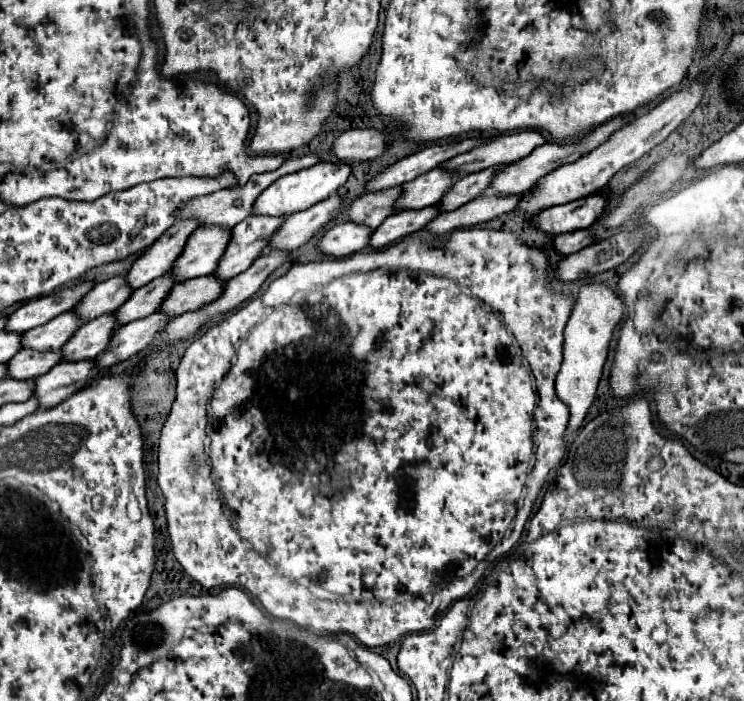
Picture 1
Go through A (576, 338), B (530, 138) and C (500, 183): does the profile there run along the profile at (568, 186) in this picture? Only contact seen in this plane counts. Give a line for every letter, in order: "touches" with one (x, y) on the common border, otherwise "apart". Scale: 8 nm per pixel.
A: apart
B: apart
C: touches (576, 159)

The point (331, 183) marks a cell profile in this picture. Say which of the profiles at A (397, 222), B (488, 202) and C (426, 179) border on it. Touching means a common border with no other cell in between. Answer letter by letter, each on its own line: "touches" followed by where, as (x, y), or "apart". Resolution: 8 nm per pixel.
A: apart
B: apart
C: apart

